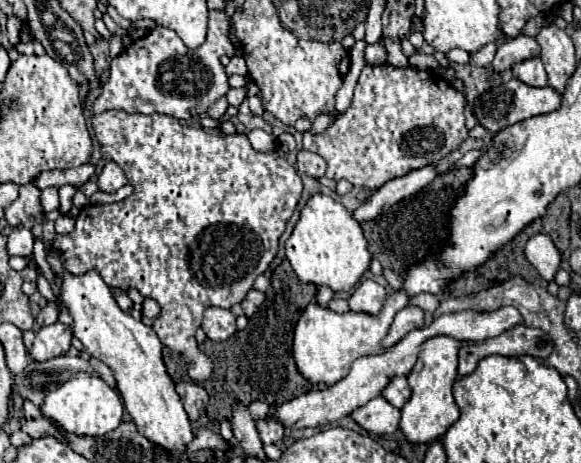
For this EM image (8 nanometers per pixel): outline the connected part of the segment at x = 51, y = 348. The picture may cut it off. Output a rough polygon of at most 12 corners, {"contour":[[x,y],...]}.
{"contour":[[60,322],[36,332],[30,356],[36,362],[70,348],[70,328]]}

